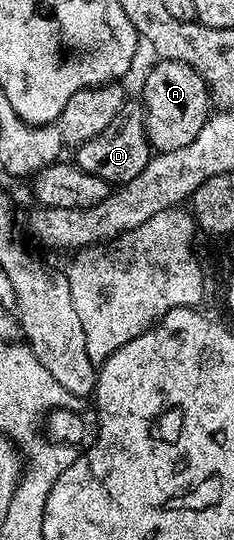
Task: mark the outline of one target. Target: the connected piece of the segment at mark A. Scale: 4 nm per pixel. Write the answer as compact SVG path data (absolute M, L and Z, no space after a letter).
M159 59L151 67L151 72L143 79L143 124L147 142L156 152L185 149L205 125L212 114L211 95L207 92L205 81L189 65L181 61Z

